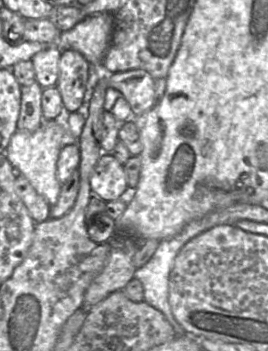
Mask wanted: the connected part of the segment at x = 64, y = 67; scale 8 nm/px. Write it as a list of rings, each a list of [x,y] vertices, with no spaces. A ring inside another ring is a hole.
[[[65,50],[59,60],[58,88],[65,114],[80,111],[92,66],[76,50]]]

